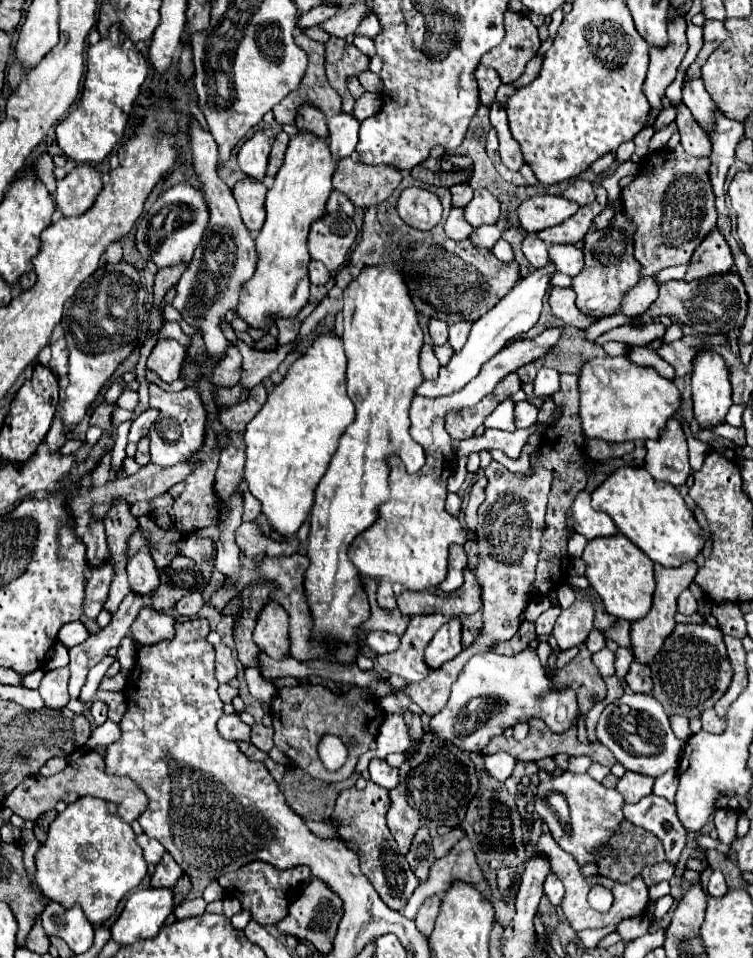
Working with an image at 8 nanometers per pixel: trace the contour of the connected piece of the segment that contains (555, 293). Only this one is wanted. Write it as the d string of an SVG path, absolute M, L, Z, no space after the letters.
M552 286L550 290L550 306L552 306L552 314L570 324L570 326L578 326L578 328L586 328L594 322L594 318L584 316L576 310L574 306L574 294L568 294L568 288L562 286Z

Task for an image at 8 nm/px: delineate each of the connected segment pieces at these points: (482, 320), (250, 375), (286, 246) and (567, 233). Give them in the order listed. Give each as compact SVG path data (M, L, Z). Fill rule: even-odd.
M548 264L546 268L534 270L530 276L520 278L514 284L514 288L504 298L500 298L500 302L496 306L492 306L484 316L480 316L474 322L466 346L452 356L452 360L448 362L448 366L442 366L440 368L440 374L438 374L436 380L424 380L422 386L418 386L416 396L440 398L440 396L450 396L450 394L462 390L478 374L480 366L486 360L490 360L496 352L500 352L508 344L508 340L526 334L538 322L538 318L540 318L542 298L544 298L546 290L548 290L550 274L554 274L554 272L556 272L556 268L552 264Z
M226 334L226 338L238 346L238 350L244 358L242 378L240 378L244 388L254 388L256 384L260 384L262 378L270 376L278 368L278 364L286 358L286 354L294 350L294 342L292 342L292 344L278 346L274 352L254 352L248 344L240 342L234 334Z
M340 112L328 120L328 130L328 140L318 138L308 130L302 130L292 138L284 164L274 178L274 186L266 194L266 222L256 238L258 266L254 276L242 286L238 304L238 314L250 328L260 328L278 316L290 318L308 302L308 230L312 222L326 214L326 200L332 192L332 176L336 170L334 158L346 158L356 150L360 122L352 114Z
M614 162L608 170L602 172L595 177L592 181L593 190L596 192L596 202L580 208L572 218L568 218L566 222L554 226L554 228L546 228L546 230L540 230L536 236L540 240L544 240L546 244L576 244L580 242L586 234L588 234L588 228L592 226L592 220L606 208L606 190L604 188L594 187L594 182L599 177L610 177L612 176L618 166Z

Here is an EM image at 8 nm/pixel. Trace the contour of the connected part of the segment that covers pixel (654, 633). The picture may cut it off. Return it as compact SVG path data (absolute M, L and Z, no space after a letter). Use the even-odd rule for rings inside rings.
M686 562L684 566L678 566L678 568L664 568L664 566L654 566L654 580L656 580L656 590L654 590L654 602L652 602L652 608L650 612L636 620L632 624L632 632L630 632L630 638L632 638L632 650L634 650L634 658L642 664L648 664L656 652L660 650L664 638L674 630L676 622L674 622L674 614L676 614L676 600L680 596L682 590L686 590L694 576L698 572L698 566L696 562Z

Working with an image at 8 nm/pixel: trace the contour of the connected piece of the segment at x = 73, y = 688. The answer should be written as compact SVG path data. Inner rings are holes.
M130 592L120 608L116 610L116 613L112 615L110 624L100 630L98 634L92 634L86 642L70 648L70 682L68 682L68 692L70 692L70 698L78 698L80 694L80 688L84 686L84 680L86 680L86 674L88 670L98 664L110 648L118 648L120 640L130 634L130 624L134 622L138 610L142 608L140 606L140 594L136 592Z

